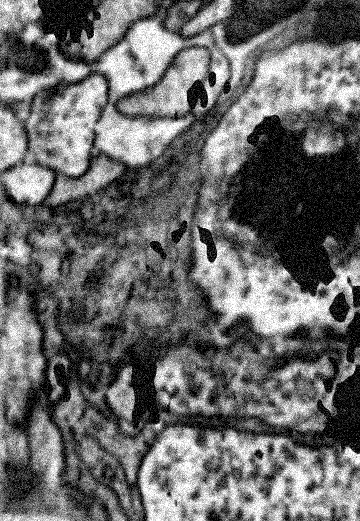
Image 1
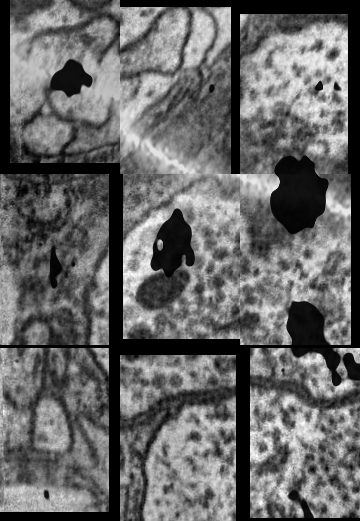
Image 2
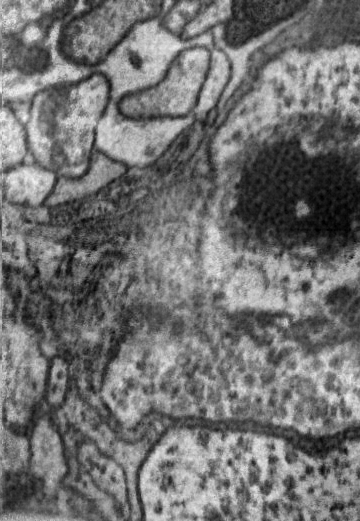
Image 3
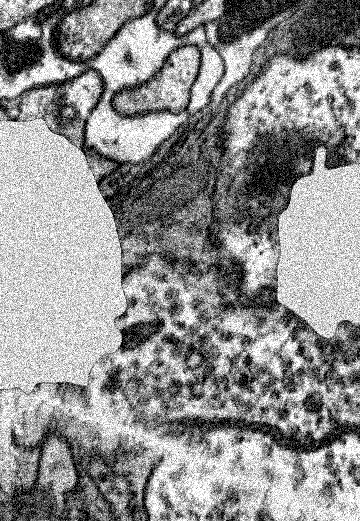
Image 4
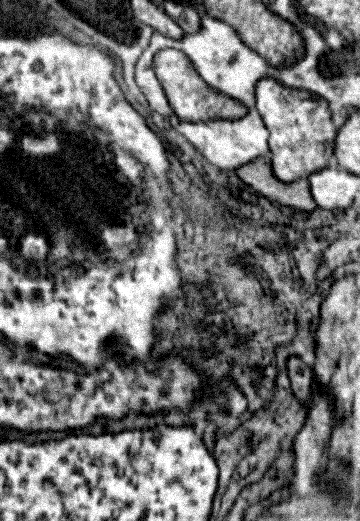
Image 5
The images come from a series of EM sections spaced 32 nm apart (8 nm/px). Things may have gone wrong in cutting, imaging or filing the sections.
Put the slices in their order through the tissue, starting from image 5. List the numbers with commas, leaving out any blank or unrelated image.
5, 1, 3, 4, 2

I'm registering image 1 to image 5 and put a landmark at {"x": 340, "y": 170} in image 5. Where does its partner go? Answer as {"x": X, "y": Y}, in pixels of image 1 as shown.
{"x": 21, "y": 164}

